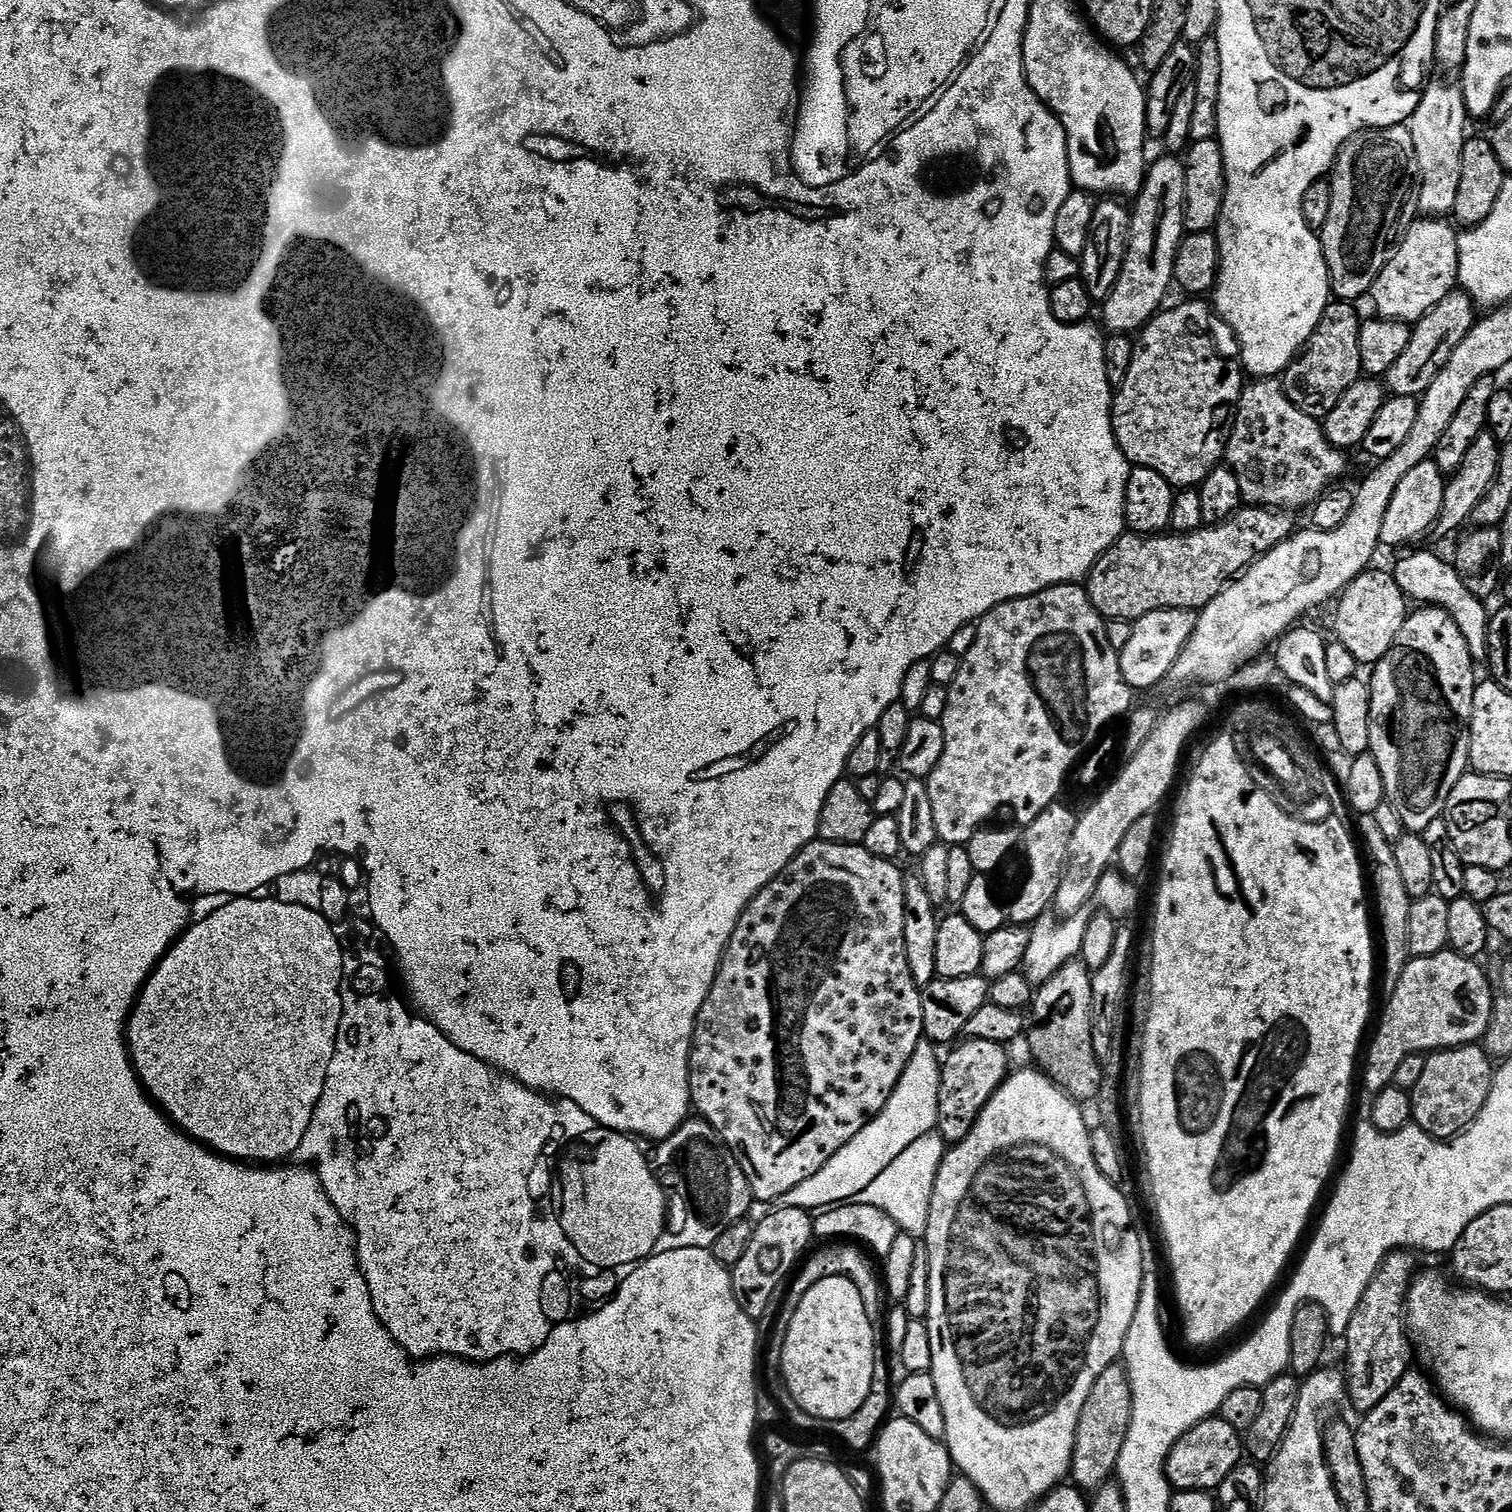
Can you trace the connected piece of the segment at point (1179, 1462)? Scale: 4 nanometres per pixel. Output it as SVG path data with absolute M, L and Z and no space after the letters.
M1221 1418L1203 1420L1198 1426L1182 1434L1178 1442L1174 1442L1168 1455L1168 1461L1164 1463L1164 1472L1168 1475L1168 1481L1172 1483L1173 1489L1181 1492L1216 1490L1240 1465L1245 1452L1246 1444L1242 1439L1242 1434L1237 1428L1230 1426L1230 1422Z

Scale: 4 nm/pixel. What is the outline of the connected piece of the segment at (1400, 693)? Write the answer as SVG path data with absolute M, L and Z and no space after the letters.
M1420 606L1409 611L1398 634L1396 644L1371 669L1370 746L1378 770L1382 770L1382 786L1387 803L1402 814L1405 829L1423 834L1430 822L1445 815L1448 799L1458 782L1469 771L1470 722L1478 677L1466 638L1458 625L1442 607Z

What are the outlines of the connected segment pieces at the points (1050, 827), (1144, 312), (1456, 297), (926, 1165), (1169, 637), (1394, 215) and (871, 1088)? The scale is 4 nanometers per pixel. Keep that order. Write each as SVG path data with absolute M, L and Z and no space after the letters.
M1057 802L1042 810L1042 814L1038 814L1038 818L1034 818L1034 822L1023 829L1023 843L1028 843L1028 877L1025 878L1020 893L1013 898L1012 905L1007 905L1006 916L1011 923L1031 926L1043 916L1049 915L1050 909L1056 903L1064 863L1070 850L1070 838L1076 829L1077 819L1077 813L1072 813L1064 802Z
M1164 154L1161 160L1156 160L1152 165L1149 163L1146 168L1146 175L1143 177L1138 195L1135 197L1132 213L1132 230L1128 238L1128 253L1122 266L1122 274L1118 274L1118 282L1114 290L1103 301L1104 324L1103 327L1109 333L1136 334L1140 329L1161 311L1165 303L1164 295L1168 287L1173 287L1174 281L1174 258L1178 254L1180 241L1184 239L1184 191L1186 190L1186 174L1184 173L1185 161L1176 154Z
M1453 290L1450 294L1446 294L1446 298L1442 298L1442 302L1438 302L1438 306L1429 310L1421 320L1415 321L1410 346L1406 346L1406 350L1402 350L1398 362L1394 362L1394 366L1390 366L1390 370L1386 373L1387 391L1393 396L1417 398L1423 396L1430 386L1430 382L1434 382L1434 378L1438 378L1438 370L1442 370L1442 366L1446 366L1450 354L1454 354L1458 342L1462 342L1462 338L1466 338L1466 334L1470 334L1477 319L1477 305L1472 303L1467 292Z
M933 1130L922 1134L918 1142L910 1142L870 1186L860 1193L858 1200L870 1206L880 1207L893 1219L901 1233L924 1238L928 1235L928 1219L930 1218L930 1202L936 1181L936 1170L942 1166L946 1151L946 1141L940 1137L939 1131Z
M1159 608L1133 623L1130 642L1119 652L1122 678L1133 690L1152 688L1169 679L1178 654L1182 654L1190 634L1194 634L1196 618L1197 613L1187 608Z
M1404 124L1359 132L1356 136L1351 136L1340 148L1330 173L1330 218L1326 218L1326 226L1318 232L1320 245L1324 247L1328 277L1332 283L1332 296L1337 301L1356 302L1359 296L1367 297L1371 293L1372 283L1392 257L1394 245L1398 240L1397 233L1392 231L1401 227L1400 215L1404 212L1404 203L1411 192L1413 195L1417 180L1418 158L1414 150L1412 129Z
M819 838L813 840L789 862L782 874L775 876L748 903L720 960L710 994L706 994L706 1002L702 1002L692 1035L692 1053L688 1059L690 1104L695 1111L696 1108L700 1111L697 1112L699 1119L705 1120L736 1153L738 1166L742 1166L742 1174L746 1174L746 1182L757 1201L779 1201L780 1196L798 1186L798 1182L806 1182L806 1178L818 1174L818 1170L822 1170L822 1166L826 1166L826 1162L834 1158L834 1154L838 1154L838 1150L842 1150L854 1134L861 1132L864 1125L884 1109L886 1102L890 1102L890 1094L894 1094L894 1086L898 1086L898 1078L902 1078L902 1070L906 1070L906 1062L910 1062L914 1046L925 1039L920 997L922 988L914 982L910 962L906 962L905 873L899 872L896 866L893 861L878 858L858 844L832 844Z

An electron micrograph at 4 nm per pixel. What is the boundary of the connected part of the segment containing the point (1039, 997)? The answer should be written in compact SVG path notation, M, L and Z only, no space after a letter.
M1077 958L1066 962L1046 983L1039 985L1032 997L1030 1027L1026 1032L1028 1048L1032 1051L1033 1058L1036 1059L1035 1067L1077 1102L1095 1101L1106 1073L1101 1060L1095 1054L1092 1037L1092 974L1093 972L1086 967L1084 961Z

